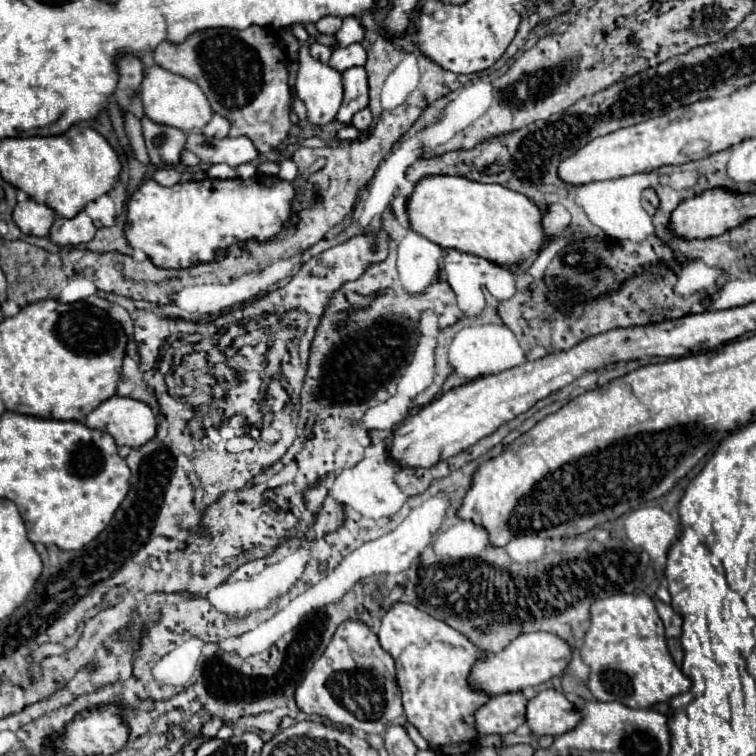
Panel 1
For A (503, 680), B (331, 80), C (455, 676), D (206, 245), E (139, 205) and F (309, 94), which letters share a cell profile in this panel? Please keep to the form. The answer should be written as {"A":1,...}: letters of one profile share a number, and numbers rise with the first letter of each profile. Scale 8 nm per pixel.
{"A":1,"B":2,"C":3,"D":4,"E":4,"F":2}

